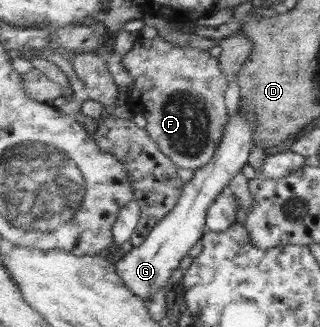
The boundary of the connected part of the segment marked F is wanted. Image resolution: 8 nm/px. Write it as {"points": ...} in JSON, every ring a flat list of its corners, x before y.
{"points":[[138,36,135,47,122,57,121,64,134,79,135,87,129,95,128,105,133,112,144,114,147,121,145,128,160,150,181,168,196,171,208,165,224,139,224,131,230,120,225,91,231,79,224,74,218,58,198,48,171,44,160,36,152,39]]}

